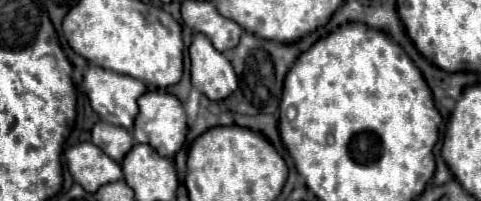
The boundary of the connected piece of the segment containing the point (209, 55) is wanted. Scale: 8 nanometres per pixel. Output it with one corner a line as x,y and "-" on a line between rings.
197,34
189,46
191,82
209,100
223,100
237,90
237,74
227,56
215,50
207,36

